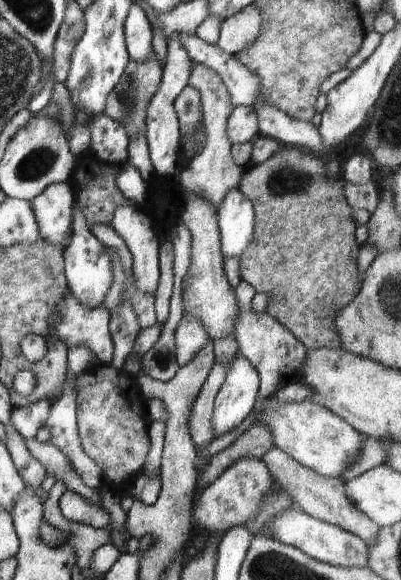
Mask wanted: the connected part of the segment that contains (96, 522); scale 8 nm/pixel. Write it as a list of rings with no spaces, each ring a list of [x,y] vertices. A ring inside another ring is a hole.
[[[67,490],[56,503],[58,503],[64,519],[70,523],[87,524],[96,529],[106,529],[106,527],[113,526],[106,509],[98,509],[96,505],[84,501],[74,491]]]

